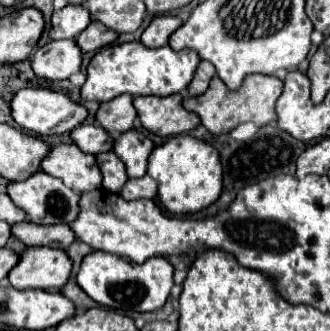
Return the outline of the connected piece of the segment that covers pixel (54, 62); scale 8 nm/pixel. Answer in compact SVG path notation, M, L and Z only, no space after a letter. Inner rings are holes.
M58 40L48 42L30 60L36 76L46 80L64 80L72 74L80 72L82 54L74 40Z

